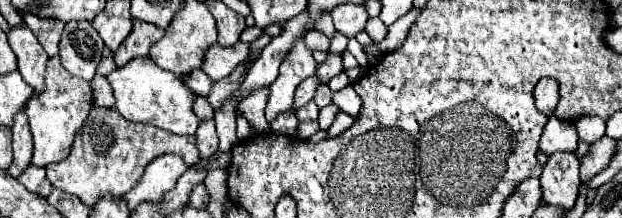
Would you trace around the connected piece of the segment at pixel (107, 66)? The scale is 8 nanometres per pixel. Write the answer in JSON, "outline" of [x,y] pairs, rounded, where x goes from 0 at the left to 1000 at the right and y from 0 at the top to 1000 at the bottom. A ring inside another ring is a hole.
{"outline":[[[172,216],[166,225],[166,261],[162,261],[162,289],[156,307],[156,335],[159,344],[175,344],[178,326],[185,326],[188,298],[185,298],[185,271],[182,271],[182,234],[175,234]]]}

